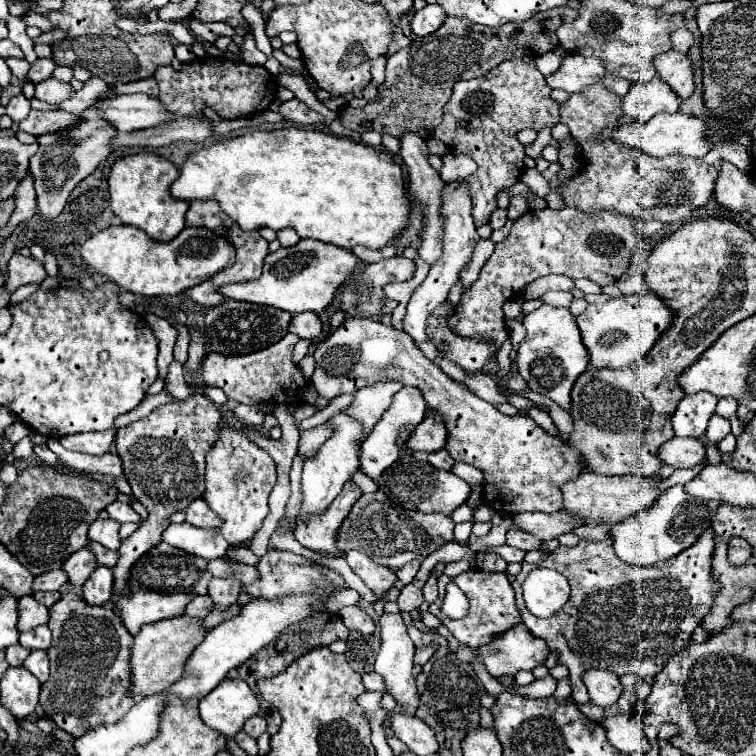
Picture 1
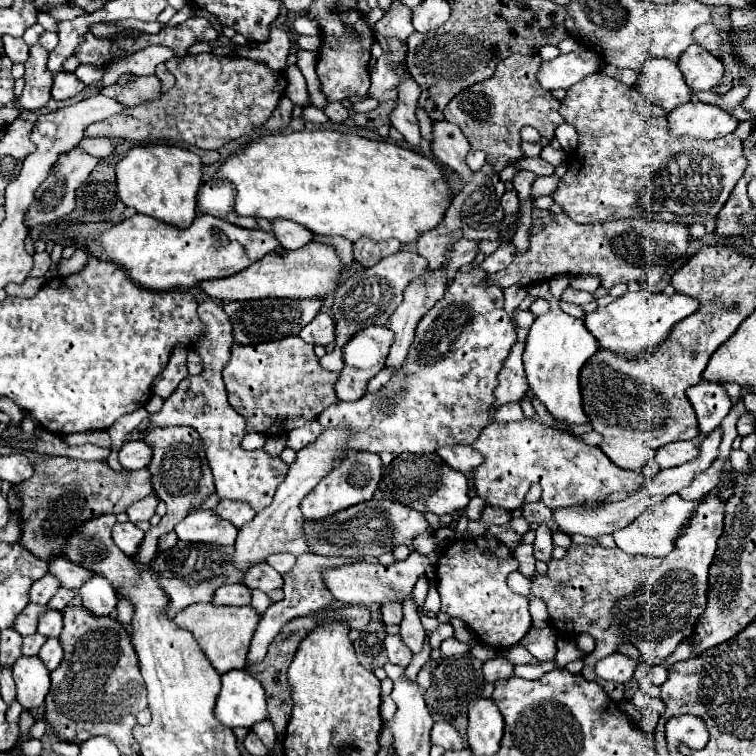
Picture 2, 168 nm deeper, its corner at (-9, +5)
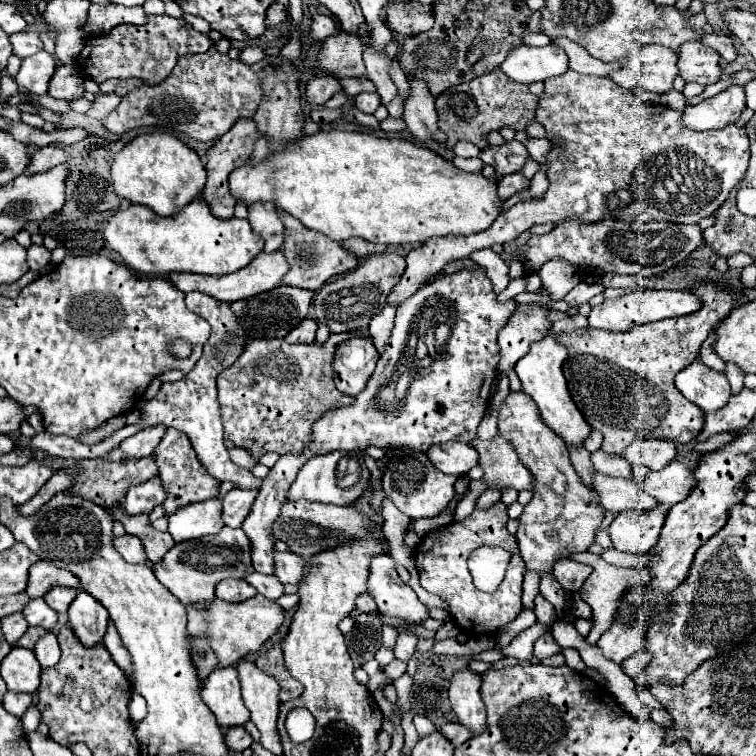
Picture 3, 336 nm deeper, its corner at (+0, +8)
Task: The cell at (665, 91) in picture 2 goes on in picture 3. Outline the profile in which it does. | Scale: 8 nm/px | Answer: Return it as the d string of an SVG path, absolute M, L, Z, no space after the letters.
M647 44L631 58L629 70L637 76L637 84L649 92L663 94L673 88L677 70L677 52L659 44Z

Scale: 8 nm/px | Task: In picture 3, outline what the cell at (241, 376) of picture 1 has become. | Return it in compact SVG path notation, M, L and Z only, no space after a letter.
M359 332L331 334L323 344L285 344L285 340L251 340L239 360L229 366L227 372L221 372L221 376L217 378L225 438L231 440L237 448L247 450L255 460L259 460L267 452L277 452L279 456L299 454L301 448L311 442L311 428L319 416L333 408L349 406L355 400L353 396L337 392L333 384L333 354L341 342L357 334Z

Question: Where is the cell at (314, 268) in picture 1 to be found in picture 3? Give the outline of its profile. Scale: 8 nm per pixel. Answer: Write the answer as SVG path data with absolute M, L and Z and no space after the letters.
M261 252L255 260L251 260L251 264L247 264L245 268L233 272L233 274L225 274L225 276L203 276L203 274L181 274L181 272L171 272L169 280L181 290L181 292L203 292L209 294L221 302L235 302L235 300L243 300L243 298L251 298L255 294L261 294L265 290L271 290L275 286L281 286L281 276L287 272L287 260L283 256L283 252L271 252L265 254Z

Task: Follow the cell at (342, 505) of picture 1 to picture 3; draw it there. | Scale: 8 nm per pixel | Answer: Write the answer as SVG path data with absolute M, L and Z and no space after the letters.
M329 452L327 456L315 456L313 460L307 460L303 464L301 472L297 474L295 482L287 492L287 498L349 506L365 492L367 482L369 482L369 470L359 452Z

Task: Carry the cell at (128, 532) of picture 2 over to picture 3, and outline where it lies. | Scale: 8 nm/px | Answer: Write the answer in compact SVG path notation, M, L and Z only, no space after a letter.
M121 536L121 538L113 538L113 544L117 548L117 552L131 564L145 564L147 556L145 550L141 548L141 540L137 540L137 536Z

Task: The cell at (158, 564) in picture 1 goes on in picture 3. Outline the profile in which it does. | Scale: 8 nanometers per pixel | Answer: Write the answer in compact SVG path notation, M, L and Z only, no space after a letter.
M223 528L215 536L205 536L189 542L175 544L161 560L161 564L155 564L155 576L161 580L161 584L177 596L185 606L201 600L213 600L215 598L215 586L223 578L245 578L253 574L251 564L251 540L245 536L245 532Z

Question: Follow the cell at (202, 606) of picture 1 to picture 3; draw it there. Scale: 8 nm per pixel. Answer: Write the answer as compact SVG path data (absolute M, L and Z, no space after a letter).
M235 578L221 580L217 584L217 592L215 592L215 596L219 600L223 600L223 602L235 602L235 604L243 602L243 600L255 596L255 594L257 594L257 590L251 584L247 584L245 580L235 580Z

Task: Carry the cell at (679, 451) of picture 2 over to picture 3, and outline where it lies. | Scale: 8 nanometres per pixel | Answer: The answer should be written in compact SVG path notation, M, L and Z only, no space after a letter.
M635 440L623 454L631 466L645 466L649 470L661 470L673 462L677 446L669 440Z

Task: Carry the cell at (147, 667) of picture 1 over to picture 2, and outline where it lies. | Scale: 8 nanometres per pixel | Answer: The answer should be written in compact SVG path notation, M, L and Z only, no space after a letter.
M198 603L190 605L174 617L174 623L182 629L188 629L196 643L200 645L202 653L208 657L212 667L222 675L232 669L242 669L246 665L248 645L256 631L260 615L252 607L218 607L212 603Z

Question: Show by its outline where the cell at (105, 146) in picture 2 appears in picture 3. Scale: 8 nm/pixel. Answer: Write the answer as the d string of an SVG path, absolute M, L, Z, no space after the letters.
M43 146L37 152L33 152L33 158L27 166L27 174L41 174L51 170L53 166L59 166L67 160L65 150L57 148L57 146Z

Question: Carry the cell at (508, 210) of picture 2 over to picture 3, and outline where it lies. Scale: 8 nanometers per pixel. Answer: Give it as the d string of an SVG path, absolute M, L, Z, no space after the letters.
M521 172L503 176L503 178L499 180L499 198L501 198L501 200L507 200L507 198L511 198L515 192L529 188L529 184L531 184L531 182L529 182Z

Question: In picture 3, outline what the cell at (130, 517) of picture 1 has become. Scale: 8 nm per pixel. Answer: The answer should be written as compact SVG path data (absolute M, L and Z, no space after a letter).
M153 476L141 484L129 488L125 496L125 510L127 514L151 514L155 506L161 506L167 498L167 492L161 484L159 476Z

